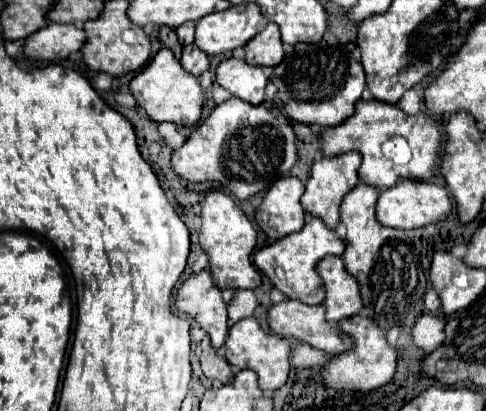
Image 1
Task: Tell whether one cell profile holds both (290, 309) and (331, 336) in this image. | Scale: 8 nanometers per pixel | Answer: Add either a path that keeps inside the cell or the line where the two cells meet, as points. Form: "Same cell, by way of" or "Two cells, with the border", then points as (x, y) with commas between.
Same cell, by way of (309, 320)

